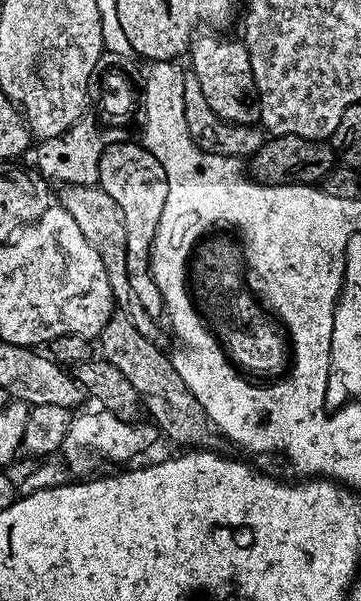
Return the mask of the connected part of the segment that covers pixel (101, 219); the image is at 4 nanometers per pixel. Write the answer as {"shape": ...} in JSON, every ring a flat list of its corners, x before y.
{"shape":[[68,185,61,192,60,204,62,208,68,211,68,215,72,215,72,219,76,219,76,224,80,227,80,231,84,231,84,239,88,239,88,243,92,243,92,247,96,247,96,255,100,255,100,259,104,263,104,271,108,271,108,283,115,289,121,308,122,305,126,308,123,309,125,316,129,317,131,323,144,336,153,338,155,336,155,318,145,313,144,307,137,301,132,287,129,286,128,271,125,267,125,219,124,215,121,214,120,207,98,185]]}

